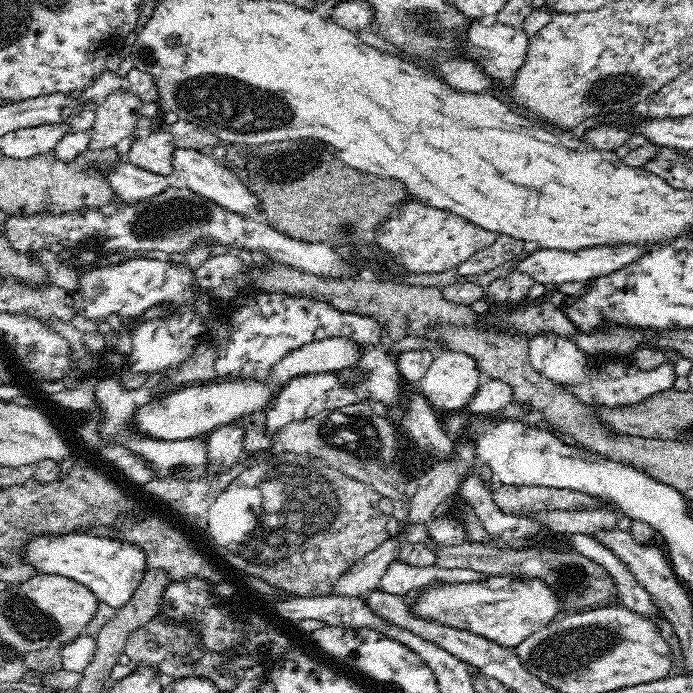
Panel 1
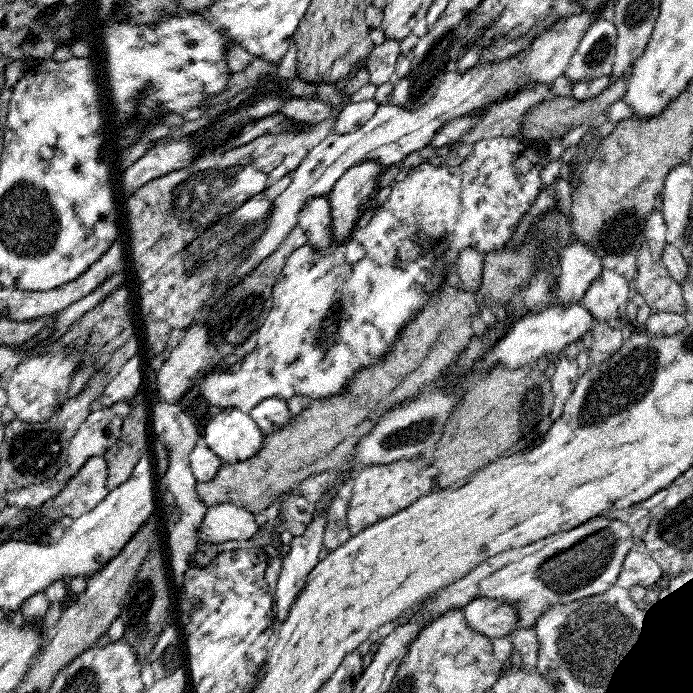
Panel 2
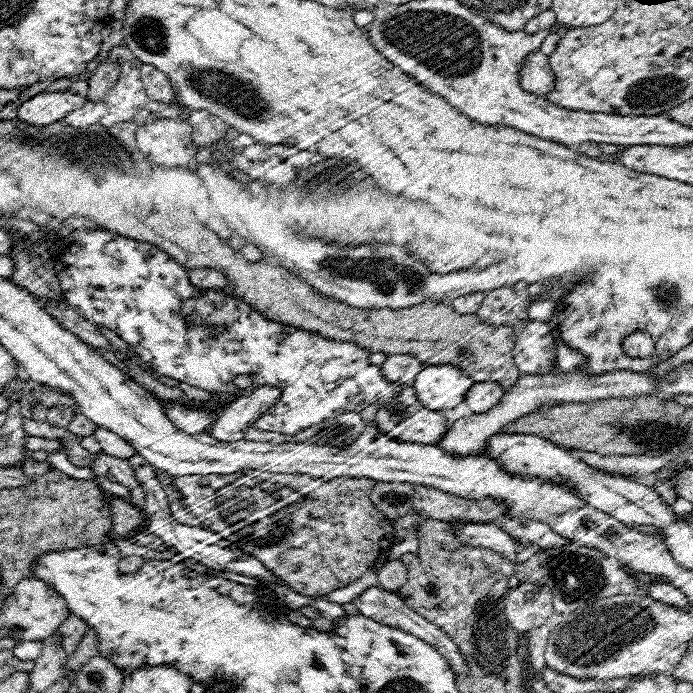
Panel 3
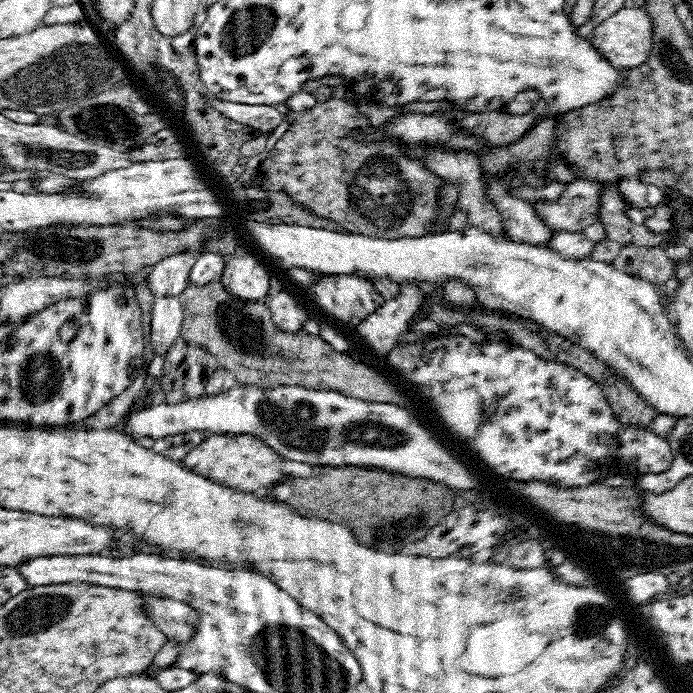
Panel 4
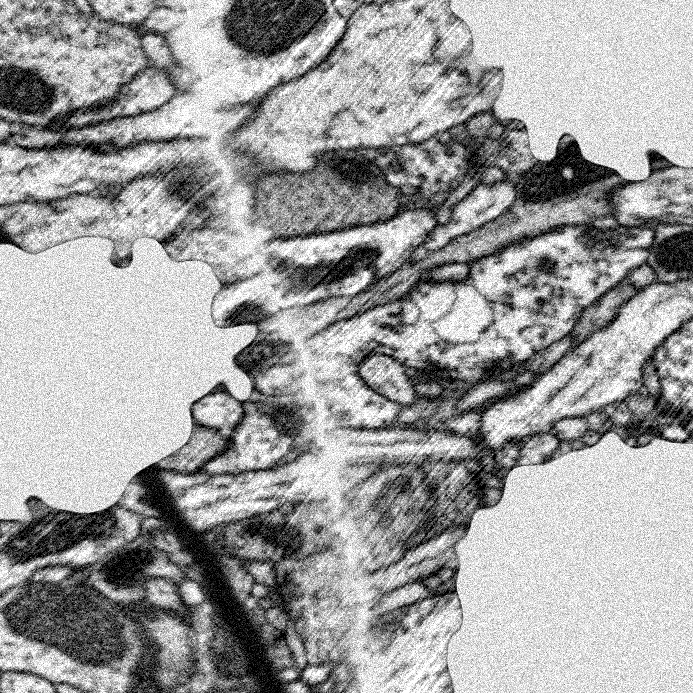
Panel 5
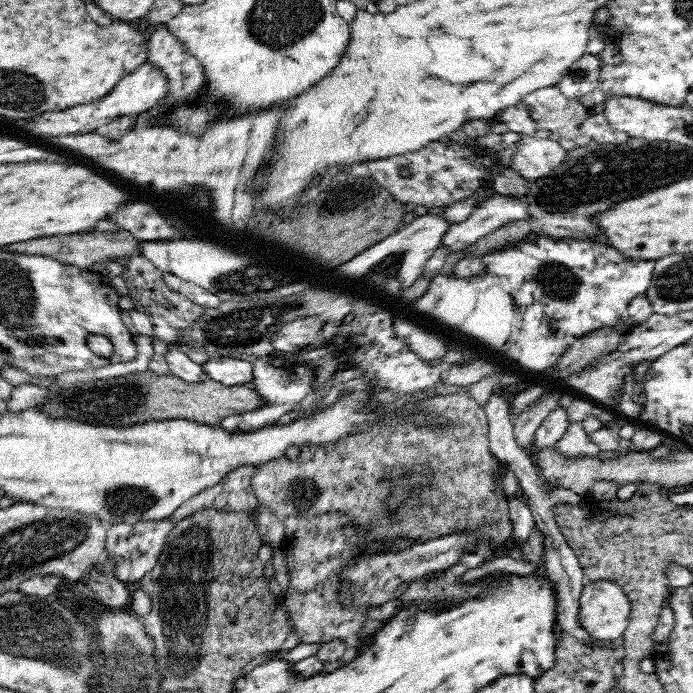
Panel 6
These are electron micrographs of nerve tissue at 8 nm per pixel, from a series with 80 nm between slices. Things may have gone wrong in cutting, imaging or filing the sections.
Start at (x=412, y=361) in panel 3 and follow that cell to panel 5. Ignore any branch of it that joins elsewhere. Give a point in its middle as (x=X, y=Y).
(x=280, y=379)

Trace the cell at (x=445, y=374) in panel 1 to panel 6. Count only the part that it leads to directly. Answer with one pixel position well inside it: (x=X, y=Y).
(x=228, y=371)

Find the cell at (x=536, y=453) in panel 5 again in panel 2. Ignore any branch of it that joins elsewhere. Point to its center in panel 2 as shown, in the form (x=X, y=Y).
(x=185, y=151)

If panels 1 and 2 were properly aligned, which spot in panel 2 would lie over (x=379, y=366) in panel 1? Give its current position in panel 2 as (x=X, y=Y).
(x=286, y=382)

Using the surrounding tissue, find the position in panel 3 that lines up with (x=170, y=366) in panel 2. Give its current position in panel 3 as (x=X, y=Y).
(x=406, y=469)

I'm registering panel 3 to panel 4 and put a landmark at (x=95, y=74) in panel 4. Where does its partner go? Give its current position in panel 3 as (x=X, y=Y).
(x=578, y=634)

